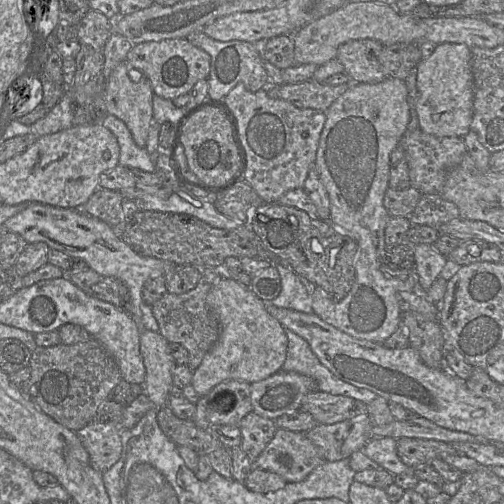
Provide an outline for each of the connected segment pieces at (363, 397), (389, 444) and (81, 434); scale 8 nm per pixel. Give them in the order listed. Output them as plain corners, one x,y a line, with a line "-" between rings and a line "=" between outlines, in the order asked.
285,329
285,333
288,345
283,371
295,372
312,378
316,382
318,391
351,397
365,404
369,404
378,396
368,389
358,388
334,376
321,364
306,340
291,330
=
393,437
372,438
361,451
395,476
402,473
410,473
414,469
404,464
399,458
397,440
=
93,421
76,433
89,454
91,465
100,473
108,471
120,459
122,442
118,425

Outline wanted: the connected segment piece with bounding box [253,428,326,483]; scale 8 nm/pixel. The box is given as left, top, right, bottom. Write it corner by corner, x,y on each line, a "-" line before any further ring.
277,428
270,443
253,463
253,468
274,472
287,483
292,483
303,481
324,462
321,451
306,433

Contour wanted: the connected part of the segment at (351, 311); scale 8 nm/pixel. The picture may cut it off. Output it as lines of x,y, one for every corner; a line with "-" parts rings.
386,78
379,83
352,83
350,87
338,97
325,112
326,121
321,132
319,146
316,154
315,166
319,174
320,181
324,185
330,202
330,219
333,226
342,231
345,235
352,238
357,243
357,253
355,255
355,279
350,292
340,301
334,302
321,287
313,287
311,291
311,300
313,312
324,322
345,332
346,334
361,340
368,340
374,343
383,343
400,325
401,325
401,300
400,291
410,291
418,285
415,269
403,269
389,267
386,245
384,241
384,231
389,220
389,215
384,207
383,200
387,189
389,188
390,176
390,155
392,151
400,145
401,139
407,130
410,120
410,108
408,104
408,91
404,80
397,78

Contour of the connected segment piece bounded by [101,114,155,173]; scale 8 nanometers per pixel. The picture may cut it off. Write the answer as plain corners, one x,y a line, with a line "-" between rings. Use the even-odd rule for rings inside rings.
106,114
101,118
101,123
117,138
120,147
119,165
148,173
155,172
154,157
149,155
146,148
140,148
136,145
130,130
122,120

